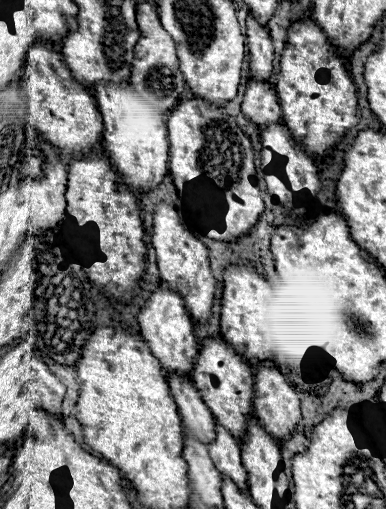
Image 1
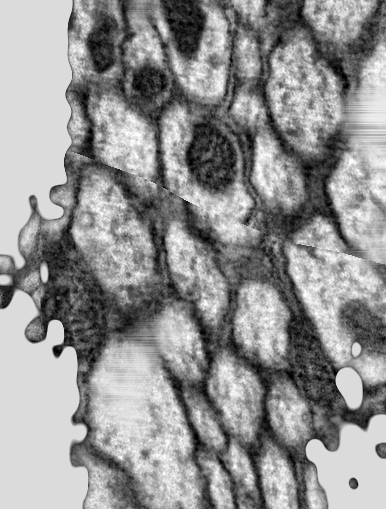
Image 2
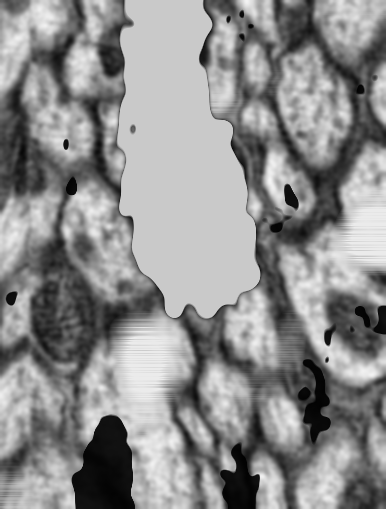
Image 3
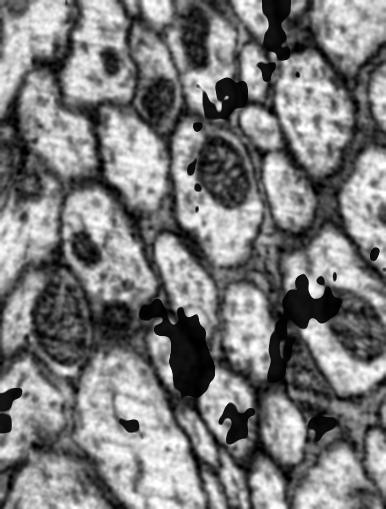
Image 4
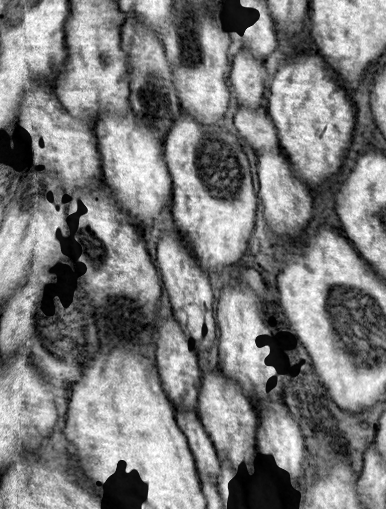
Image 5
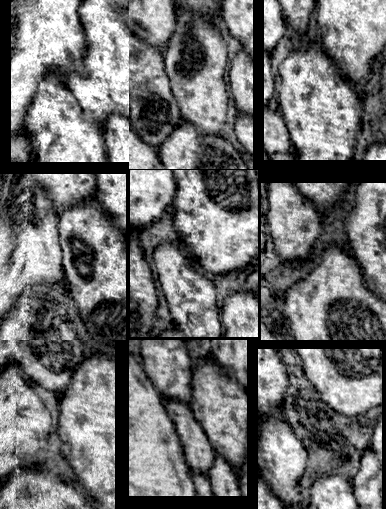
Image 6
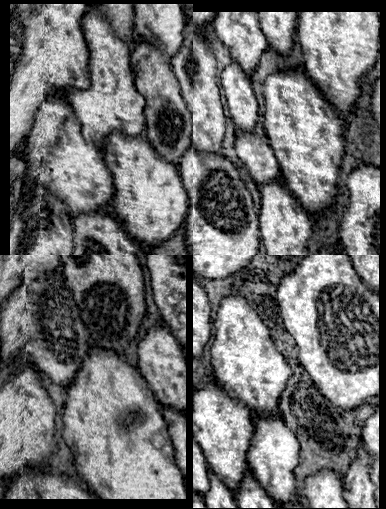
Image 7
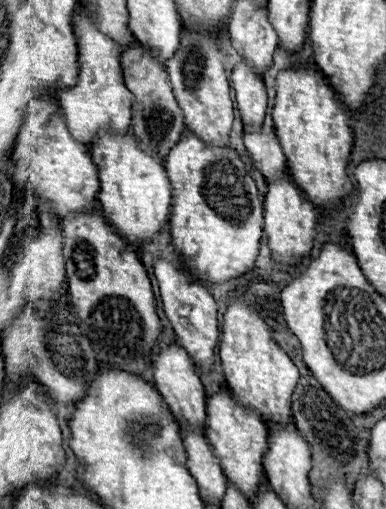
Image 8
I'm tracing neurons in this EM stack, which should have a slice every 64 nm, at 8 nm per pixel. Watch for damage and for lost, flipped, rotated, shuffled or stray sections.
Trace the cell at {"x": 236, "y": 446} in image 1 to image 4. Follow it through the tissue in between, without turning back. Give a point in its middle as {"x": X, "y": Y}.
{"x": 233, "y": 476}

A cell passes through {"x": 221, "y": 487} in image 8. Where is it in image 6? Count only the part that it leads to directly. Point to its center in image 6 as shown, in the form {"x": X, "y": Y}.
{"x": 198, "y": 453}

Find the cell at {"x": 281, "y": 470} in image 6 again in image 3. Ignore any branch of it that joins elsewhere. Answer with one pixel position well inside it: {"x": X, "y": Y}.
{"x": 280, "y": 422}

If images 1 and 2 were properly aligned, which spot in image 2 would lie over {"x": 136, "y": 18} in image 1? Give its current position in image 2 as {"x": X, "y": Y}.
{"x": 125, "y": 15}

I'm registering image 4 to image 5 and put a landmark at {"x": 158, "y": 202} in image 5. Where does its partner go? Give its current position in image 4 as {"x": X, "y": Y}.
{"x": 157, "y": 203}

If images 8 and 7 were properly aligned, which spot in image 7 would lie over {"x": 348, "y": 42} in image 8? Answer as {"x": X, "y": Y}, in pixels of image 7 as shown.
{"x": 337, "y": 51}

